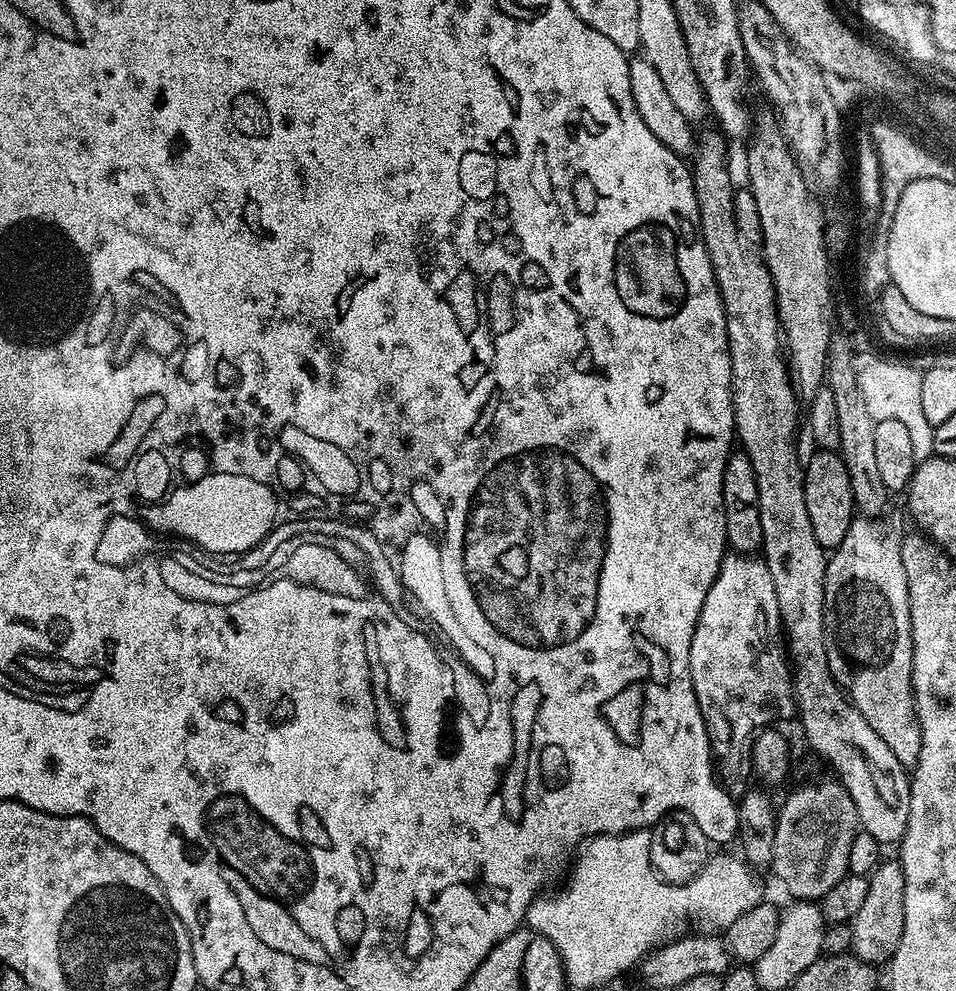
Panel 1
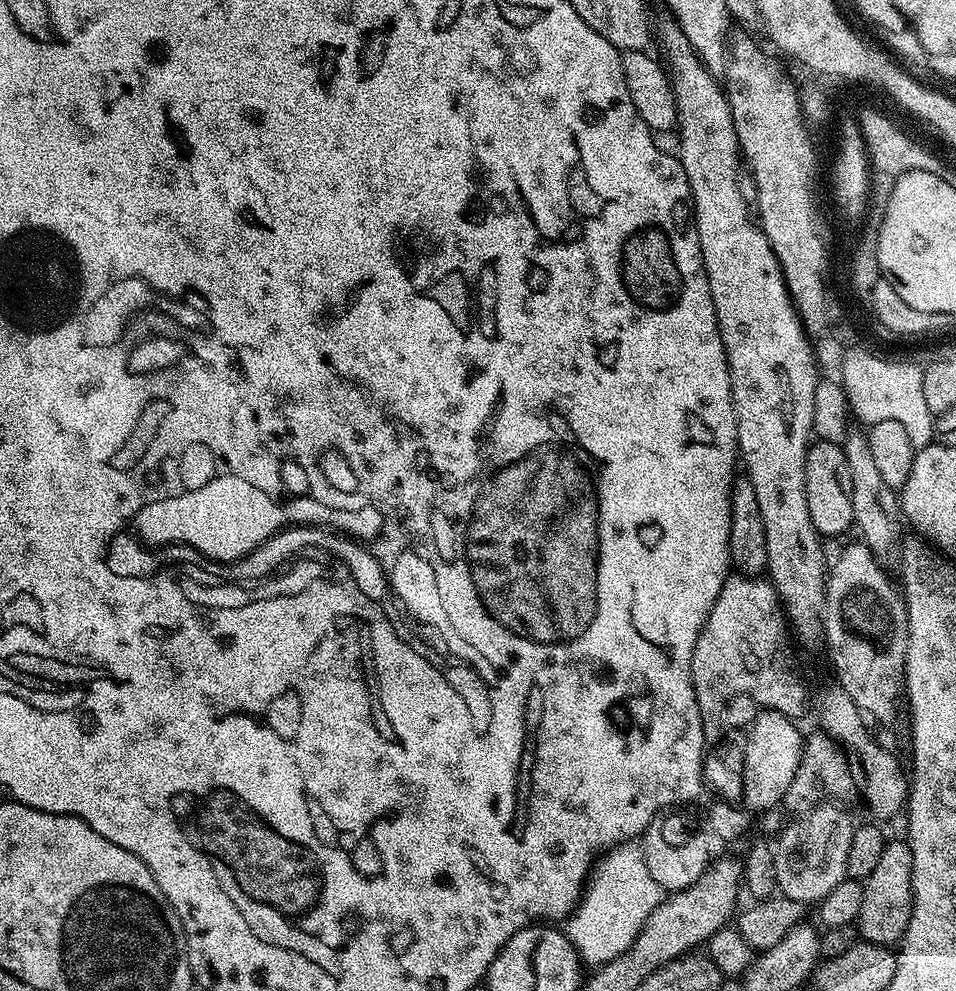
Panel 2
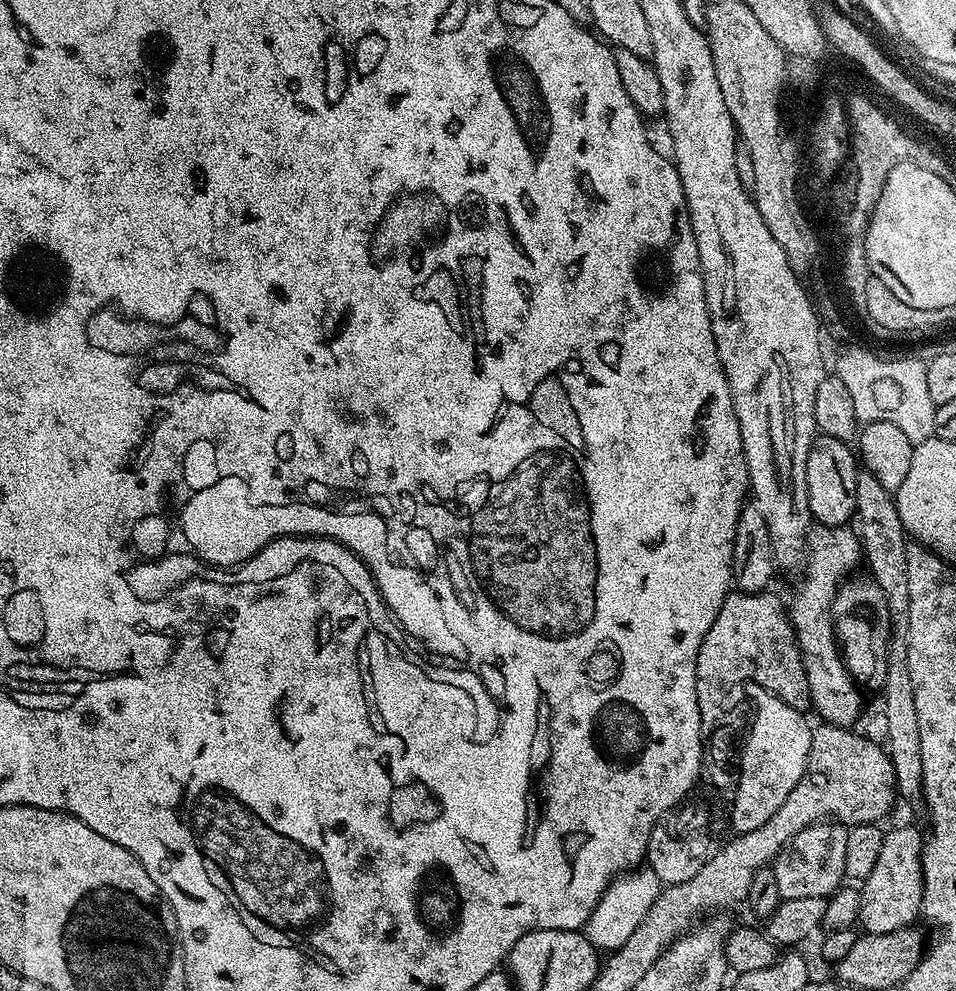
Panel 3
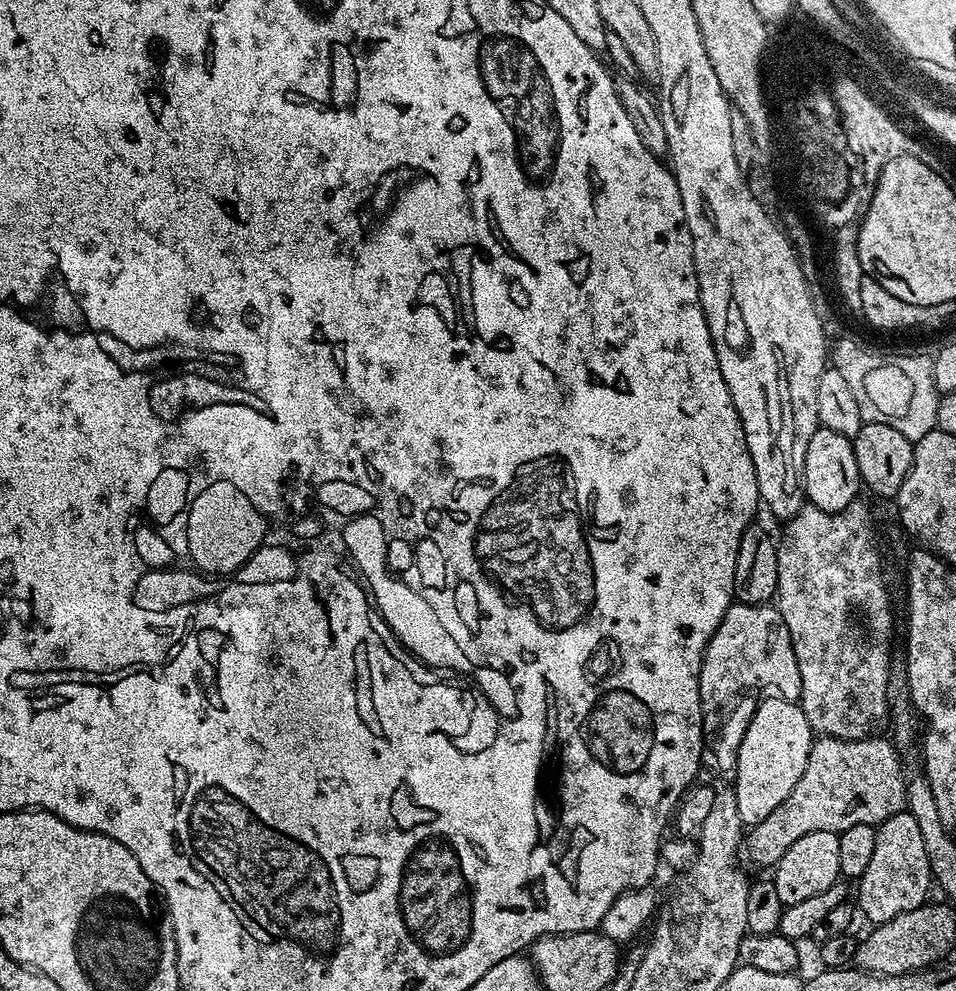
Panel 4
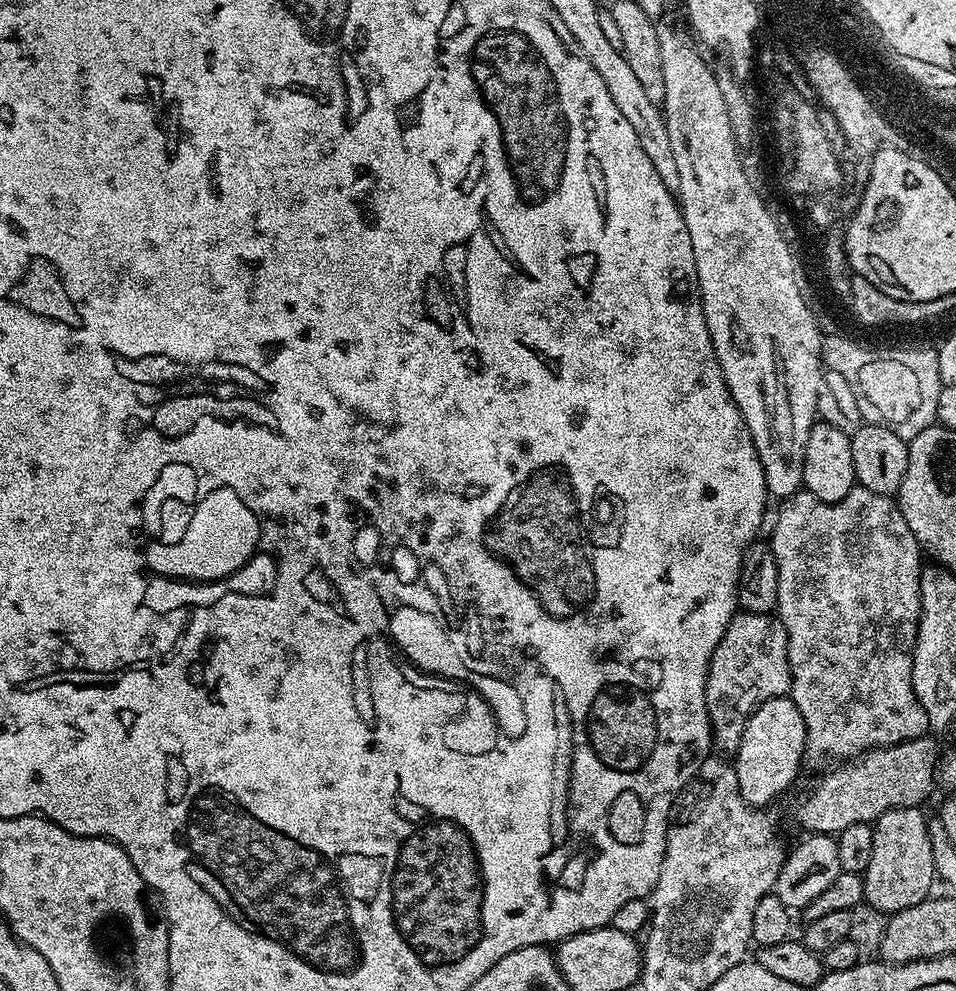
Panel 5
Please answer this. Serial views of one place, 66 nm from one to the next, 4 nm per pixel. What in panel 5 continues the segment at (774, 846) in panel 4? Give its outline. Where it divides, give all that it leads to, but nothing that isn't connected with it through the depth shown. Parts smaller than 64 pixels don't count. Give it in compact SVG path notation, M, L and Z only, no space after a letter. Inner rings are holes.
M925 734L916 740L904 740L900 744L889 744L887 748L873 748L847 762L832 768L808 793L796 808L796 820L808 834L838 834L846 826L872 824L891 808L915 808L932 792L932 780L938 776L938 752L931 735Z

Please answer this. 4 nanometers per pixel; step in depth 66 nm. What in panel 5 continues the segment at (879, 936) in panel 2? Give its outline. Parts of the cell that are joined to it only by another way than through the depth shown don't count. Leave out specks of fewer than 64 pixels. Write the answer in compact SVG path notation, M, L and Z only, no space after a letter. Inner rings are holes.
M919 807L891 808L872 824L874 851L870 857L870 866L866 866L862 873L863 903L880 913L891 914L910 906L918 906L918 902L929 899L933 891L932 880L934 884L937 875L934 870L934 854L930 851L929 819L920 811Z

